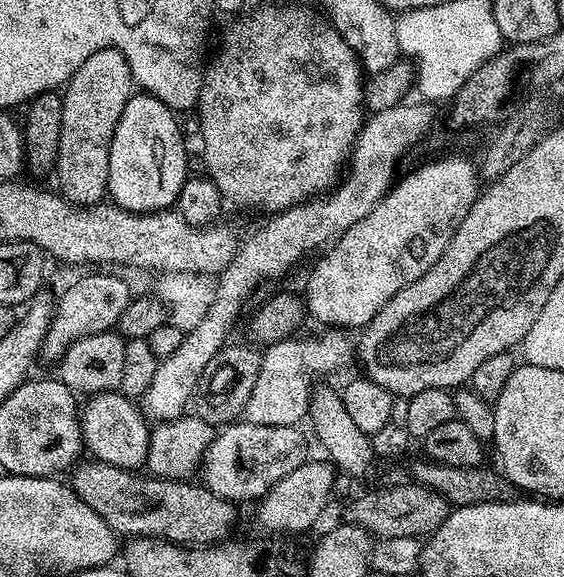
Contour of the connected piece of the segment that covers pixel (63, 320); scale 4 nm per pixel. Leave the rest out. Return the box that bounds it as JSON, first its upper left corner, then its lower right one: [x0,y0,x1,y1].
[44,274,131,360]

